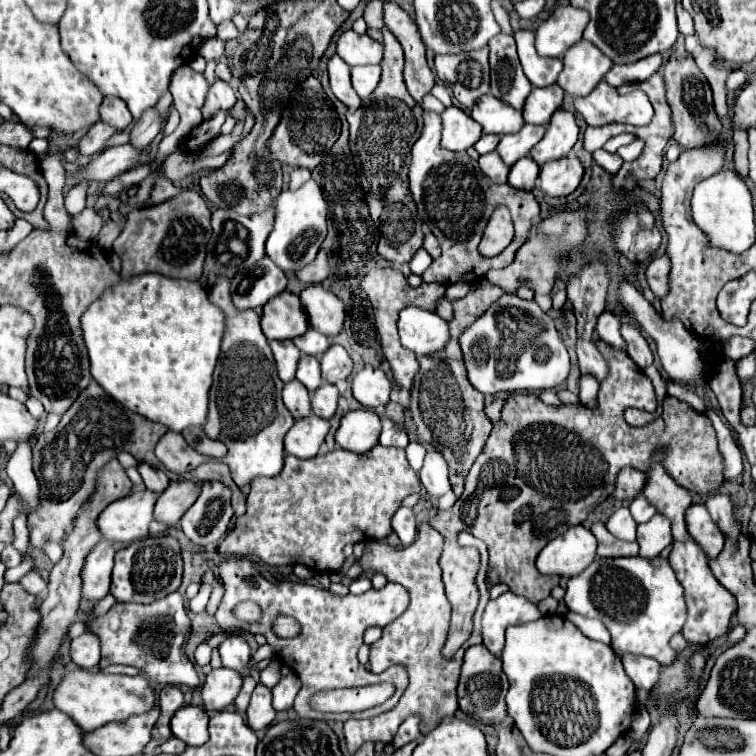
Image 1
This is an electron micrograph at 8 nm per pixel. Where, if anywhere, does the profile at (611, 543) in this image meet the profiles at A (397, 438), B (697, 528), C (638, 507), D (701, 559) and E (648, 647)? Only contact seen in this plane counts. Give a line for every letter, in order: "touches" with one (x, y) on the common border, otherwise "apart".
A: apart
B: apart
C: apart
D: apart
E: touches (616, 557)

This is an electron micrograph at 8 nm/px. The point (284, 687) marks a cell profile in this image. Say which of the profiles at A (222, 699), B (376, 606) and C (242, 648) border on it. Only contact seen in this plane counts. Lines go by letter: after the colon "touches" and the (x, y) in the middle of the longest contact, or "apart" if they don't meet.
A: apart
B: touches (299, 688)
C: apart

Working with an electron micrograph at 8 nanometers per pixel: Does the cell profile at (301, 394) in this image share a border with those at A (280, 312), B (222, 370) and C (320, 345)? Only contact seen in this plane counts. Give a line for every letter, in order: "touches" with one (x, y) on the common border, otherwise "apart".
A: apart
B: touches (285, 404)
C: apart

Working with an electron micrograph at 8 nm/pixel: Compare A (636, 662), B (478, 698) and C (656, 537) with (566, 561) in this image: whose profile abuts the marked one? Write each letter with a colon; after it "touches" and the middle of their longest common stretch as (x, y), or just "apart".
A: apart
B: apart
C: apart

